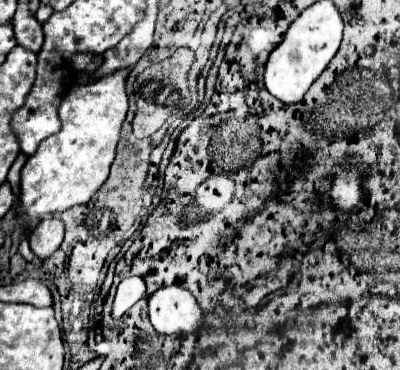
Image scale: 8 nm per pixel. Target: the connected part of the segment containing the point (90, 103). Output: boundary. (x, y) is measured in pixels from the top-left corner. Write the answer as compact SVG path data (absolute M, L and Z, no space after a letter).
M117 70L113 74L107 74L91 84L77 84L73 86L59 106L59 118L61 118L61 130L55 136L45 138L39 144L39 150L27 160L27 164L21 170L21 196L19 196L19 216L21 218L33 218L43 220L51 216L59 216L61 212L69 210L77 204L87 204L93 194L105 184L109 176L109 168L115 160L115 148L119 142L119 132L125 122L127 110L129 110L129 98L127 98L127 74L129 70Z

